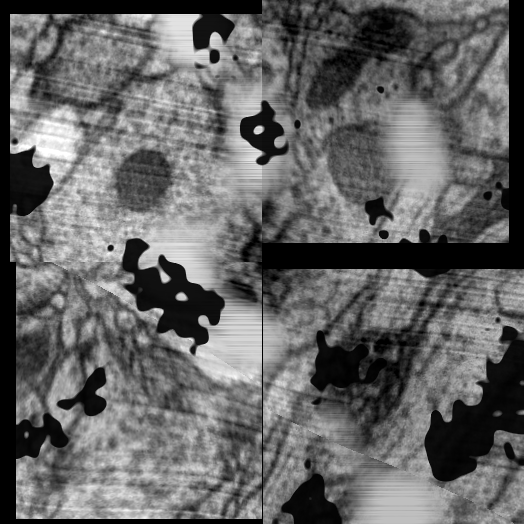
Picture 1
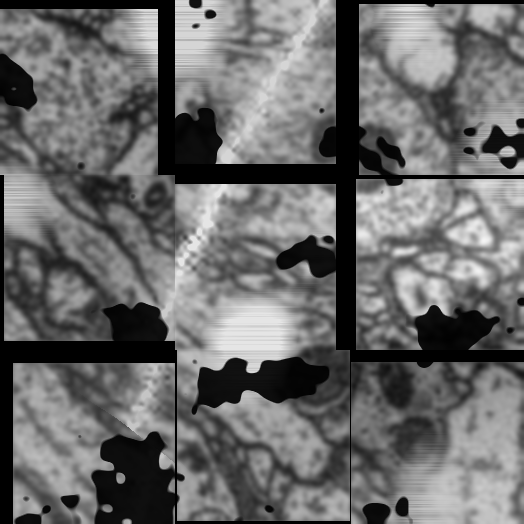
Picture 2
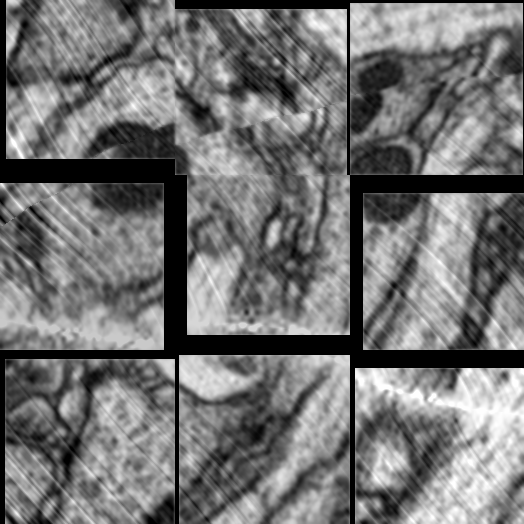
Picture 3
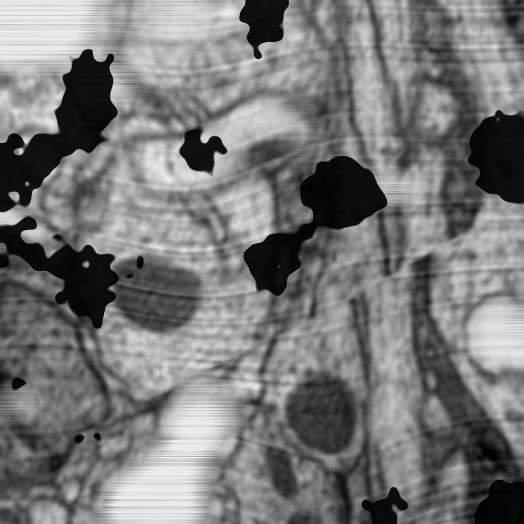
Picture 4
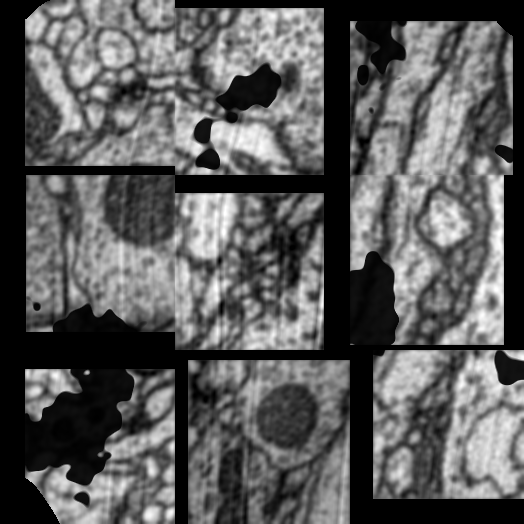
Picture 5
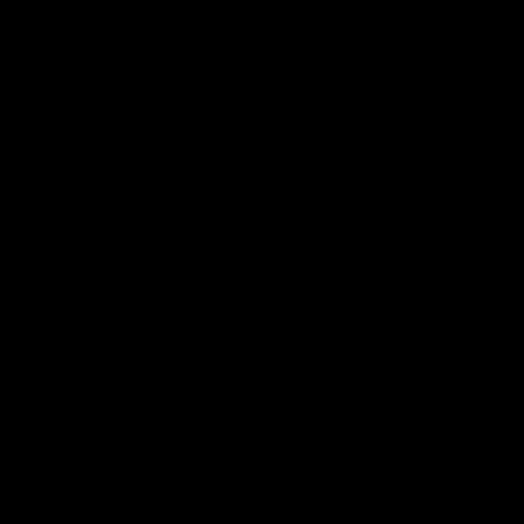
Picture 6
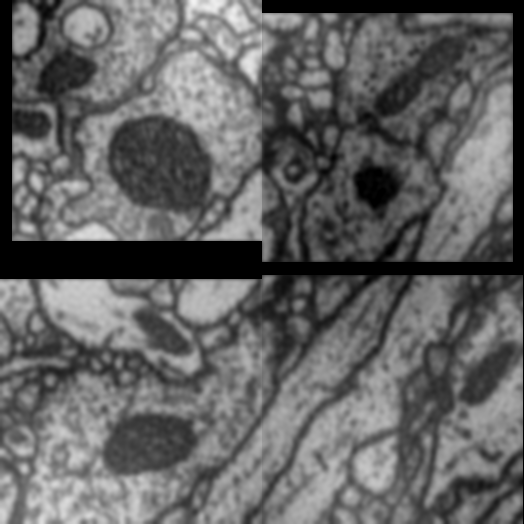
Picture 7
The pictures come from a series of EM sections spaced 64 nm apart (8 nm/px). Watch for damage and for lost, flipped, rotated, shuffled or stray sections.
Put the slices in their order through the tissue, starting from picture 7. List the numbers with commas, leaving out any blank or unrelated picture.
7, 5, 4, 3, 2, 1

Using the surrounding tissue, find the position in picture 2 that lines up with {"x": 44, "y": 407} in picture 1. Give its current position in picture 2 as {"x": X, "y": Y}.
{"x": 115, "y": 17}

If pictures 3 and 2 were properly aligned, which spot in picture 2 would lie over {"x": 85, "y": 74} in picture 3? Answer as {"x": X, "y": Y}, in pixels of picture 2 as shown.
{"x": 448, "y": 109}

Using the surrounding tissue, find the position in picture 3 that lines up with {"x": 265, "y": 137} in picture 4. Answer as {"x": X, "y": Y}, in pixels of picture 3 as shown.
{"x": 218, "y": 368}

